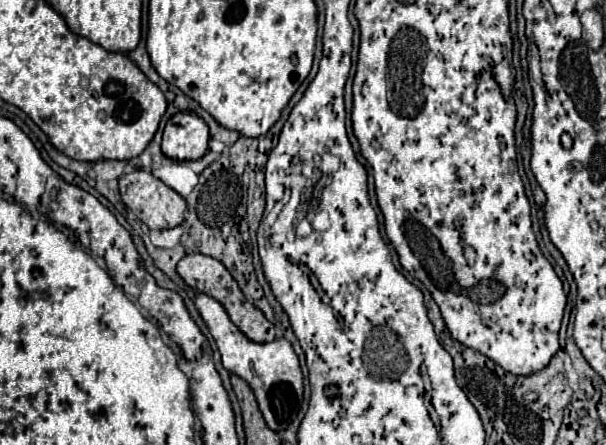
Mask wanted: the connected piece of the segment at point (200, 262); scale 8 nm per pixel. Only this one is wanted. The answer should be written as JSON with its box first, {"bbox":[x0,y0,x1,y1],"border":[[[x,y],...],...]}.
{"bbox":[178,254,276,342],"border":[[[186,254],[180,262],[178,262],[178,274],[182,276],[182,280],[196,292],[204,292],[204,294],[210,294],[212,298],[216,298],[224,308],[226,312],[230,314],[230,320],[254,342],[272,342],[276,338],[274,334],[274,326],[266,320],[266,316],[262,314],[262,310],[258,310],[252,302],[248,302],[242,294],[242,290],[238,288],[236,280],[232,278],[232,274],[226,270],[226,266],[212,258],[212,256],[206,256],[206,254]]]}

